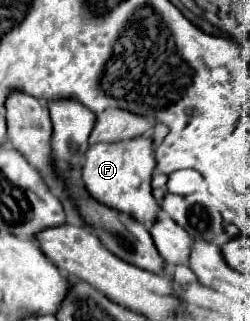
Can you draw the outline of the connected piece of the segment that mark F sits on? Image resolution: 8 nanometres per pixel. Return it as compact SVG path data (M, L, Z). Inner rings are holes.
M136 137L134 141L122 141L116 145L92 145L86 151L86 163L82 169L82 181L86 191L102 205L126 213L142 225L152 225L158 221L162 207L156 203L150 179L156 159L150 137Z

